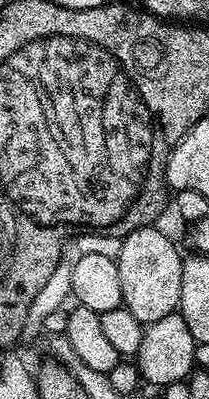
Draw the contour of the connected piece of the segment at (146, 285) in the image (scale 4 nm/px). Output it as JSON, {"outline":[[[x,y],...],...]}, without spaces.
{"outline":[[[156,225],[144,226],[122,238],[122,252],[116,258],[123,284],[123,304],[140,322],[163,320],[181,304],[183,254]]]}

